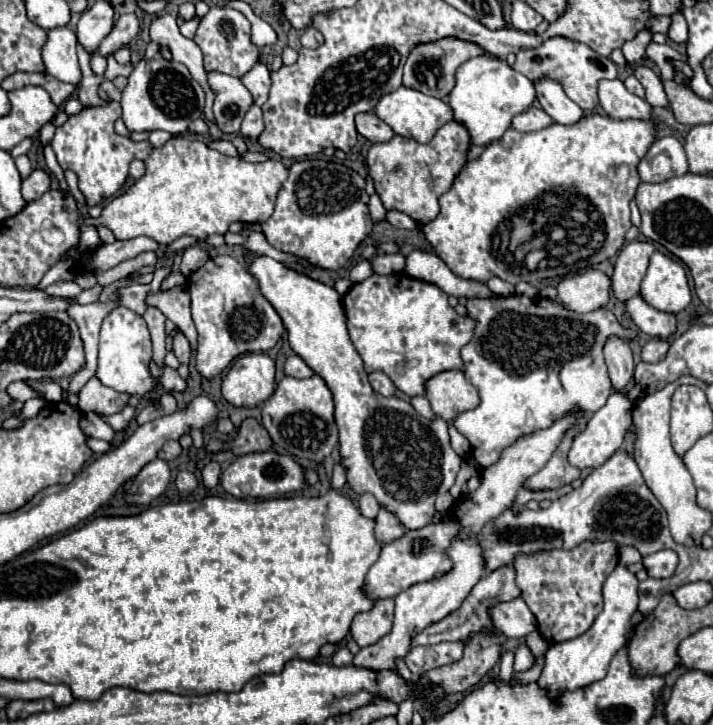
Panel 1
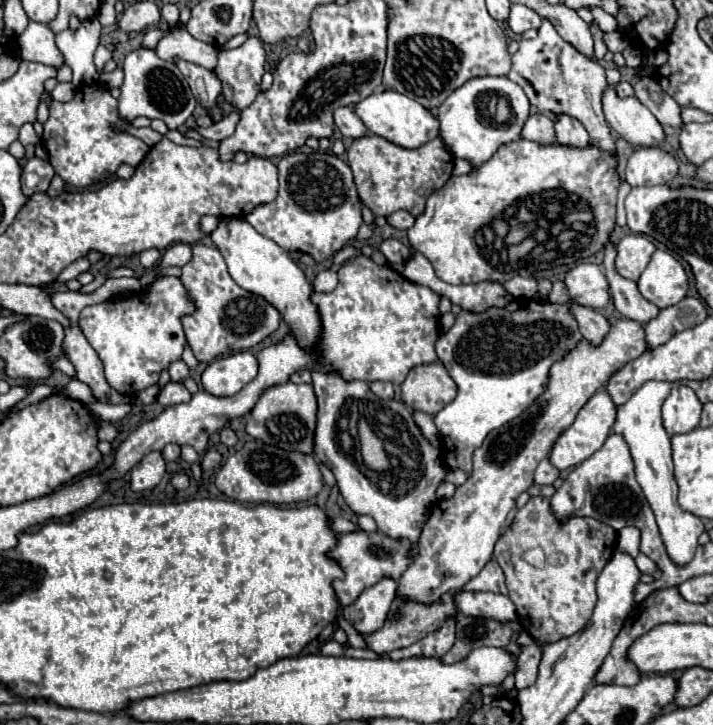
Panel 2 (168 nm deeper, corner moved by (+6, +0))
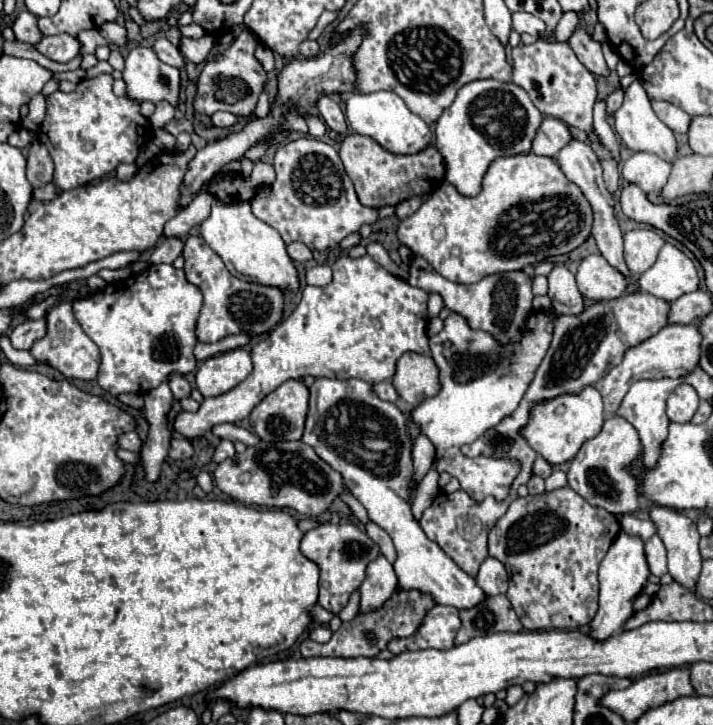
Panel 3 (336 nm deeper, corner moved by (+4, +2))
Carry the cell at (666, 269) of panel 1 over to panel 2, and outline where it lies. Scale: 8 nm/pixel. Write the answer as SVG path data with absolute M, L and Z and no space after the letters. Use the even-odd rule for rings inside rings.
M656 250L638 280L638 290L658 308L668 308L686 296L688 276L674 256L664 250Z

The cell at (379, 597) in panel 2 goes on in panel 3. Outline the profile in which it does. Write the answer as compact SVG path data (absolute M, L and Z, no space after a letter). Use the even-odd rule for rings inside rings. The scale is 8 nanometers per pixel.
M380 554L378 560L372 560L366 568L366 580L360 586L360 594L362 594L360 612L380 608L396 588L398 588L398 580L394 568L384 558L384 554Z

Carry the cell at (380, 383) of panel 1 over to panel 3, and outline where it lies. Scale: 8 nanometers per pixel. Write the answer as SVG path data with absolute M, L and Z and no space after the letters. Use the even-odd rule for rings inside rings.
M378 382L374 384L374 392L380 400L388 400L388 402L396 402L398 400L398 392L394 390L394 386L390 382Z

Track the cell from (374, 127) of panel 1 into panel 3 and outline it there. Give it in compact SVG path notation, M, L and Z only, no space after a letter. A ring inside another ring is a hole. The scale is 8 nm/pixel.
M320 96L320 100L318 100L318 112L320 112L322 120L326 122L326 126L332 128L334 132L346 132L346 130L348 130L344 112L340 110L338 102L334 102L332 98Z

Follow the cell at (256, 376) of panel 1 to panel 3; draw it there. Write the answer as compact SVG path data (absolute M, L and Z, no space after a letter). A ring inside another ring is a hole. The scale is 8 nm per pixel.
M236 348L202 362L196 372L196 386L204 398L220 396L240 384L252 372L248 350Z

